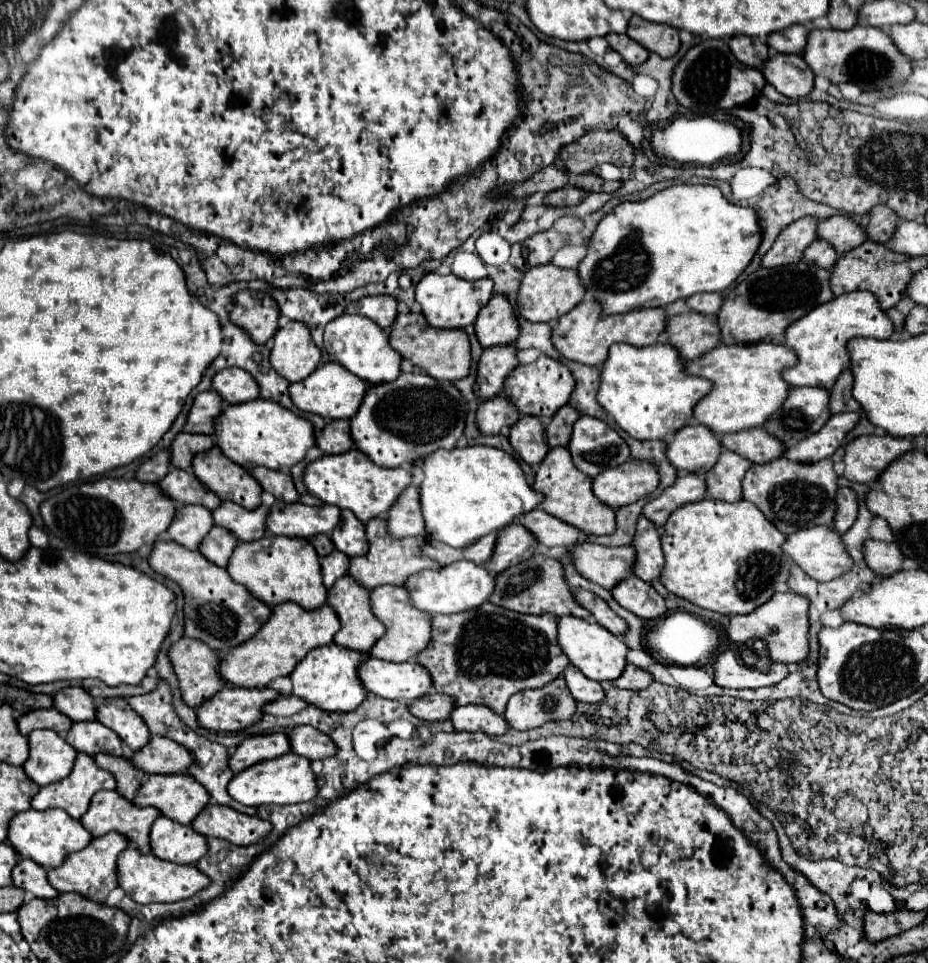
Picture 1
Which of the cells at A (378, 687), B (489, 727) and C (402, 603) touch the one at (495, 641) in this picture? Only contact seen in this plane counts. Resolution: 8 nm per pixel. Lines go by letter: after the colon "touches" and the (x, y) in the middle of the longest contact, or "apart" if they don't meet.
A: touches (427, 669)
B: touches (482, 704)
C: touches (429, 640)

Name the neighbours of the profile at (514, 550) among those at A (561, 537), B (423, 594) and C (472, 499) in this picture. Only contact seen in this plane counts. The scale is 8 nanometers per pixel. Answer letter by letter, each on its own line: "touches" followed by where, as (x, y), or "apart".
A: touches (528, 530)
B: touches (489, 570)
C: touches (506, 525)

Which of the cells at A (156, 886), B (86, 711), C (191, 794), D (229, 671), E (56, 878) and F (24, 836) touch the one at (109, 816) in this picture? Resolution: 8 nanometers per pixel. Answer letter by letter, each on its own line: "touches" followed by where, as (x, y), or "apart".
A: touches (140, 850)
B: apart
C: touches (147, 806)
D: apart
E: touches (118, 832)
F: touches (86, 828)

